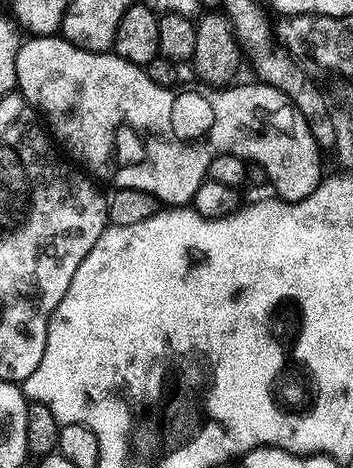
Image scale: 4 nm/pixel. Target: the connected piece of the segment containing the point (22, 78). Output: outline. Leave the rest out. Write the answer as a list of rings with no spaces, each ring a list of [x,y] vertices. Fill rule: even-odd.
[[[53,35],[51,37],[29,36],[27,39],[21,40],[20,50],[16,53],[16,89],[20,96],[26,98],[28,104],[43,118],[47,128],[50,130],[51,136],[59,142],[62,149],[62,144],[64,144],[65,150],[63,149],[63,152],[65,154],[72,153],[73,158],[71,157],[71,160],[77,166],[87,170],[97,182],[105,183],[104,181],[109,181],[112,187],[116,189],[146,191],[158,198],[165,206],[184,207],[191,202],[194,191],[198,191],[198,187],[208,177],[208,168],[214,158],[218,155],[229,153],[235,157],[241,157],[245,163],[261,164],[268,176],[267,184],[276,192],[273,194],[279,200],[301,201],[302,199],[306,199],[320,186],[322,180],[322,172],[320,173],[320,156],[322,156],[322,150],[316,144],[316,140],[306,123],[306,119],[297,111],[295,103],[286,95],[282,95],[282,91],[278,91],[274,87],[263,83],[251,83],[252,85],[240,84],[233,83],[227,87],[213,88],[211,91],[208,91],[205,97],[200,93],[175,93],[177,91],[175,88],[154,83],[154,79],[150,79],[147,68],[122,59],[114,51],[91,53],[85,49],[79,49],[77,45],[70,44],[69,41],[64,40],[63,36],[60,35]]]

